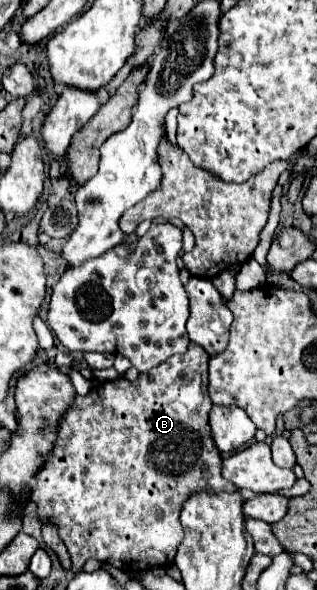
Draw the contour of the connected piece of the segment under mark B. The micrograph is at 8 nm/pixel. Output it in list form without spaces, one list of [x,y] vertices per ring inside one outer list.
[[[190,342],[188,350],[184,354],[170,356],[158,368],[152,368],[150,372],[140,374],[134,382],[130,382],[126,378],[116,378],[110,382],[94,384],[86,396],[76,396],[76,402],[66,412],[66,416],[58,428],[58,442],[56,442],[54,450],[50,452],[50,460],[42,466],[42,470],[39,470],[38,476],[36,476],[36,488],[30,498],[32,502],[36,502],[42,522],[50,520],[50,522],[58,524],[60,536],[70,552],[70,560],[72,560],[70,570],[72,572],[80,572],[88,558],[94,558],[94,560],[106,562],[106,564],[114,564],[116,568],[124,568],[130,572],[132,570],[142,572],[142,570],[148,570],[154,566],[170,566],[174,562],[176,548],[182,542],[182,526],[180,526],[178,516],[180,516],[184,500],[196,492],[212,494],[212,492],[236,492],[238,490],[228,480],[222,480],[222,456],[220,456],[220,452],[216,452],[216,444],[210,436],[208,414],[212,408],[212,400],[208,394],[208,360],[210,360],[210,356],[202,348],[198,348],[198,344]]]

